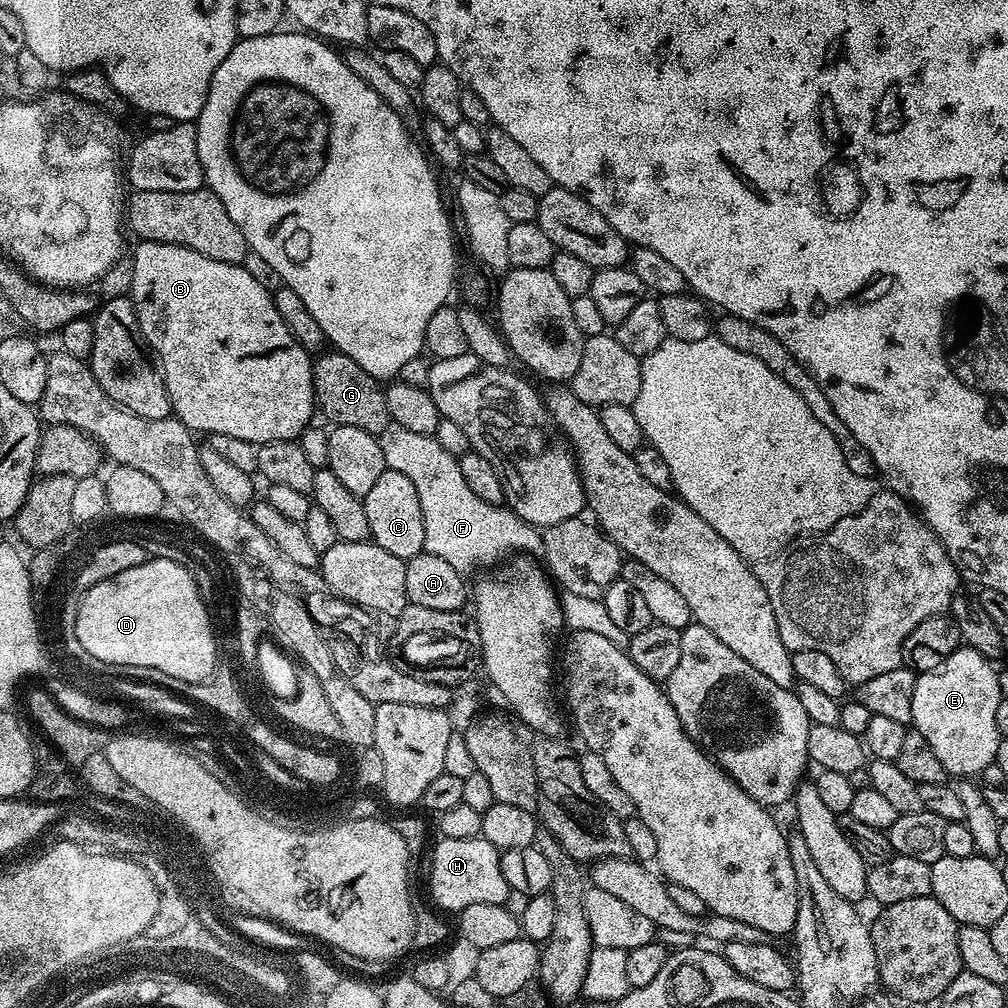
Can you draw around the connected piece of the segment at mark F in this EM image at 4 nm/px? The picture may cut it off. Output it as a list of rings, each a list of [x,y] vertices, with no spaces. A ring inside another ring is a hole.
[[[389,426],[378,439],[385,465],[398,470],[398,474],[406,474],[406,478],[414,482],[414,490],[418,490],[418,502],[422,502],[422,526],[426,530],[425,552],[438,554],[438,558],[445,559],[461,574],[468,574],[470,570],[490,566],[513,554],[541,551],[541,533],[514,515],[511,508],[482,502],[482,498],[466,486],[459,459],[444,450],[435,435],[414,434],[411,430]]]

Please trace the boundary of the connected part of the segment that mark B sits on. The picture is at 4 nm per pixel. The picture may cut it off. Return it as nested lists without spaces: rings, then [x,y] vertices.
[[[146,240],[137,243],[136,253],[132,256],[132,292],[130,291],[130,299],[134,310],[136,311],[136,317],[138,318],[138,326],[140,327],[140,332],[144,336],[144,342],[148,345],[149,349],[154,353],[155,359],[158,361],[159,371],[162,373],[164,378],[164,385],[168,391],[168,397],[172,403],[172,412],[174,413],[175,419],[181,420],[186,427],[191,428],[193,433],[201,434],[200,432],[205,432],[205,434],[211,434],[217,432],[218,434],[230,434],[230,438],[246,438],[246,442],[255,444],[257,446],[261,444],[269,444],[275,440],[296,440],[299,436],[304,433],[305,428],[309,427],[313,423],[312,412],[314,416],[314,409],[316,408],[316,391],[312,385],[312,361],[313,357],[310,353],[304,349],[296,340],[294,334],[291,330],[287,328],[286,322],[282,320],[281,314],[278,312],[278,308],[275,306],[273,300],[273,293],[266,290],[266,286],[262,286],[257,280],[255,280],[250,273],[245,270],[243,264],[227,264],[226,262],[218,262],[214,258],[206,258],[202,254],[198,254],[194,250],[189,248],[183,248],[177,244],[159,244],[153,240]]]

